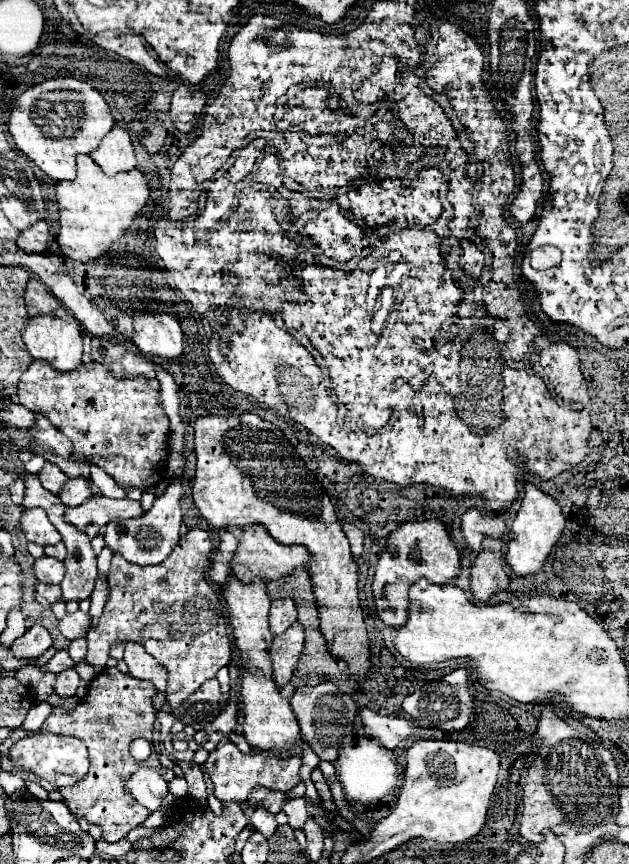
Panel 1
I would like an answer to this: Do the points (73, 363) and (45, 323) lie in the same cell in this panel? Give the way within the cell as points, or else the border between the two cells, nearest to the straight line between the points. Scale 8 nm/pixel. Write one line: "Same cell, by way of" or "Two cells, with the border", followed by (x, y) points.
Same cell, by way of (59, 348)

